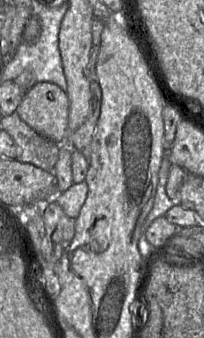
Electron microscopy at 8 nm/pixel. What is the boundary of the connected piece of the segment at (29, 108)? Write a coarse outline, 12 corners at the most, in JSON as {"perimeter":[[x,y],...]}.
{"perimeter":[[37,82],[16,112],[40,135],[67,140],[69,99]]}

